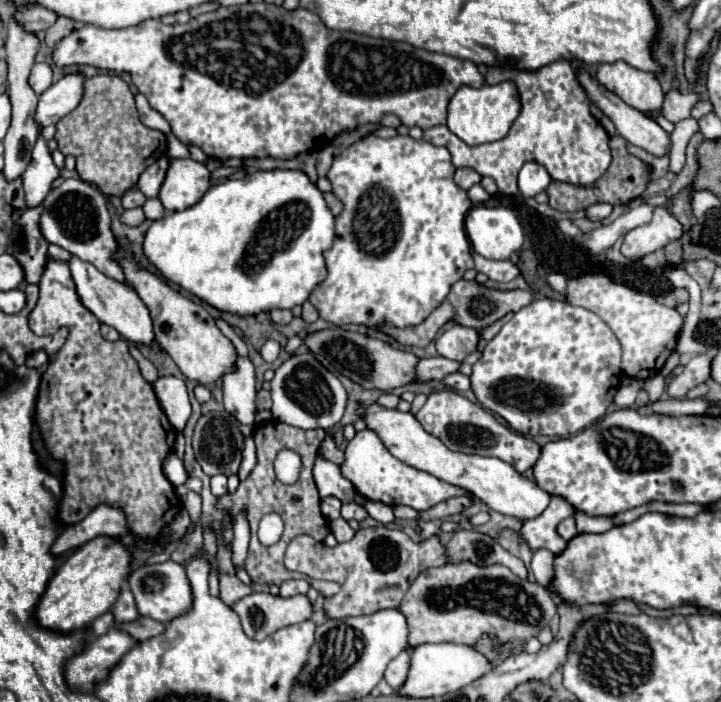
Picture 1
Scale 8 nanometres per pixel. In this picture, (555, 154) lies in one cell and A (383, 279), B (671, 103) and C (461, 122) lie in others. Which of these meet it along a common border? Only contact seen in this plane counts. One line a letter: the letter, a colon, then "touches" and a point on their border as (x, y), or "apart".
A: touches (442, 146)
B: apart
C: touches (509, 128)

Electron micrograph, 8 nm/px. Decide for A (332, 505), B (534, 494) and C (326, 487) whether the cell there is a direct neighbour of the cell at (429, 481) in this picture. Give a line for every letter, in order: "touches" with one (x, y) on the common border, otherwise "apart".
A: apart
B: touches (415, 467)
C: touches (349, 481)

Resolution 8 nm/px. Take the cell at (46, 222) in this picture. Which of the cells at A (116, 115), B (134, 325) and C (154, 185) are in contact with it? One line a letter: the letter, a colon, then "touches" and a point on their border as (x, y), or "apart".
A: touches (95, 186)
B: touches (99, 270)
C: apart

